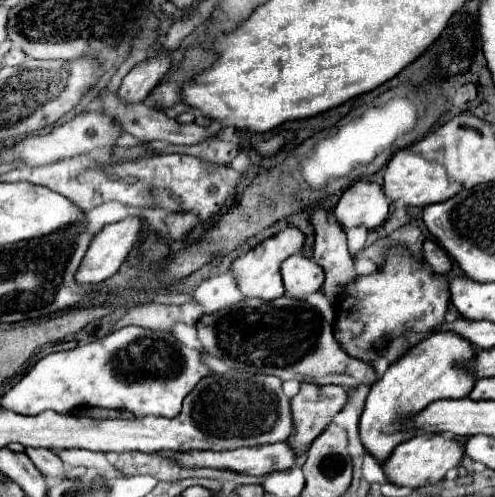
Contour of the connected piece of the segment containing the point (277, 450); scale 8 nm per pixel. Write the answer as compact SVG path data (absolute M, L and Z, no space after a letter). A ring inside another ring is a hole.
M276 442L276 444L266 444L266 446L256 446L256 448L238 448L238 450L222 450L222 452L212 452L212 450L200 450L200 452L176 452L172 454L174 462L184 466L184 468L220 468L220 470L232 470L240 474L250 474L250 476L264 476L276 470L288 470L296 464L298 456L296 452L286 444L286 442Z

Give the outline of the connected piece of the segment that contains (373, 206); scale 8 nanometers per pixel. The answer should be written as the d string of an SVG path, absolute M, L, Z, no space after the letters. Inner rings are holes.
M358 180L354 182L338 200L334 208L336 222L348 230L354 226L364 226L374 230L384 224L388 216L388 200L376 182Z

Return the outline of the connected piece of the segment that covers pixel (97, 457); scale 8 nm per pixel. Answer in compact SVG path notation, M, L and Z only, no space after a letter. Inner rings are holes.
M58 450L58 456L60 456L60 460L64 464L94 468L94 470L102 472L102 476L108 478L108 480L118 476L114 466L106 460L106 454L102 454L102 452L92 452L92 450Z

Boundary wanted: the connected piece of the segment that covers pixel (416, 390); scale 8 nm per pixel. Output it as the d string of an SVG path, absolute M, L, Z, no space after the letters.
M434 332L426 340L420 340L416 346L412 346L394 364L390 364L386 374L372 384L362 412L360 440L368 450L368 454L384 462L400 442L410 438L412 432L400 422L402 416L418 414L434 400L468 396L476 378L468 374L464 368L456 368L456 364L462 362L466 364L472 356L474 356L474 346L462 340L458 334Z

